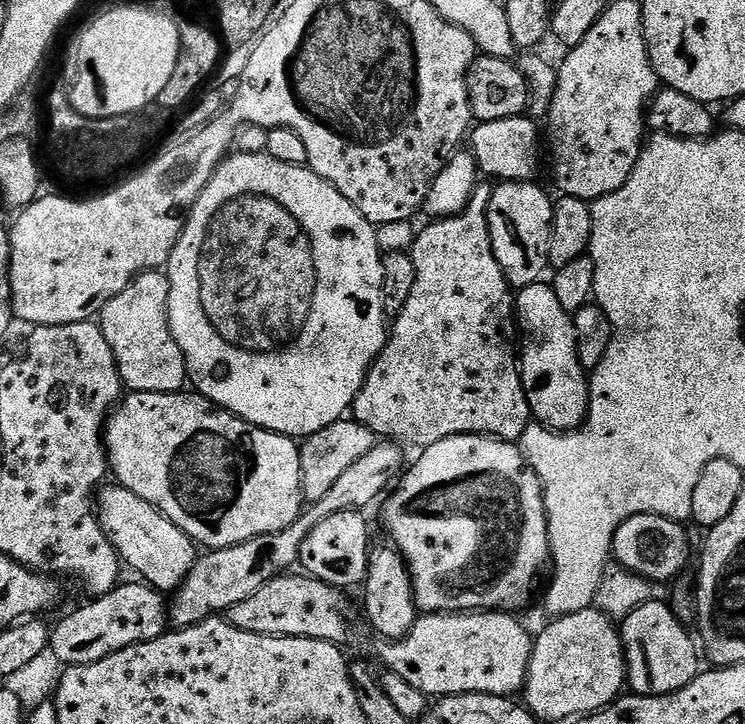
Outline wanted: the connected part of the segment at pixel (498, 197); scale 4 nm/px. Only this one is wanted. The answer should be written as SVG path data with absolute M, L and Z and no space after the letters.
M505 180L492 189L488 207L490 242L498 266L513 289L519 290L537 283L544 271L549 271L548 251L552 237L553 197L548 197L536 182Z

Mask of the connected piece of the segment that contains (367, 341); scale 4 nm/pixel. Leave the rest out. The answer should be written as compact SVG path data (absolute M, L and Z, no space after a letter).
M236 152L229 155L217 166L215 174L213 174L206 186L206 190L202 190L198 202L193 206L190 215L188 215L188 221L182 230L180 240L174 246L172 256L167 262L166 275L170 282L170 302L168 303L170 330L174 334L174 342L178 342L178 346L184 355L191 387L206 399L212 400L218 407L225 408L227 412L233 412L235 416L242 418L244 423L264 428L268 432L277 432L283 436L293 438L307 438L318 434L318 430L345 419L349 415L353 402L356 401L356 395L364 388L364 379L372 369L372 363L379 358L381 352L384 351L384 345L388 343L390 332L386 324L384 328L386 317L384 315L384 295L382 294L382 253L378 246L376 228L355 206L350 202L346 202L346 198L342 198L342 194L338 194L338 190L334 190L334 186L330 186L330 182L326 182L318 174L314 174L311 168L307 166L302 168L290 166L286 162L278 162L274 158L270 158L266 154L242 154L241 152Z

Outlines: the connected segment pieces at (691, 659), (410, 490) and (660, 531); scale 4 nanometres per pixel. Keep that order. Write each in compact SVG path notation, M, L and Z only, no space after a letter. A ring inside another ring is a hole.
M650 599L629 613L619 625L620 639L624 642L624 660L628 664L626 684L635 695L669 696L700 675L701 653L697 641L694 636L692 641L691 634L679 619L683 620L671 603Z
M451 436L442 438L442 442L434 442L417 456L420 457L417 458L416 465L413 468L411 465L399 477L394 491L387 497L388 524L392 528L395 547L400 549L408 562L408 573L412 576L412 593L416 599L417 609L424 614L459 614L477 610L516 610L512 608L522 607L531 598L540 571L546 566L549 567L552 555L544 491L538 474L531 468L522 448L506 440L497 440L495 436Z
M636 515L615 532L612 543L615 561L629 572L656 584L677 579L690 560L690 540L685 525L658 515ZM619 561L619 562L618 562Z

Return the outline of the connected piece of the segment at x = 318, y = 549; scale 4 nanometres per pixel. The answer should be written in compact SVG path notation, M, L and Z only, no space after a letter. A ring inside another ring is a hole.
M359 511L339 512L326 522L318 522L314 530L310 530L310 538L302 542L302 554L299 567L313 580L320 580L323 584L337 590L363 585L368 578L368 524L363 520Z

